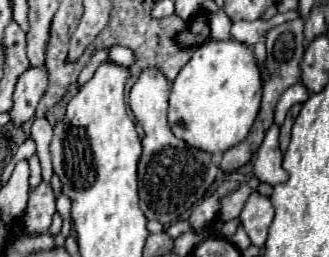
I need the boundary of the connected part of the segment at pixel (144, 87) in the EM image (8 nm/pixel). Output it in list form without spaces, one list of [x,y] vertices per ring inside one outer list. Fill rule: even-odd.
[[[144,70],[130,90],[130,108],[146,132],[138,164],[140,208],[148,220],[158,220],[164,226],[174,224],[178,218],[182,218],[184,212],[190,212],[192,206],[196,206],[206,196],[210,184],[216,180],[220,170],[212,162],[212,156],[208,152],[188,146],[184,140],[172,134],[166,120],[168,94],[170,82],[158,70]],[[190,160],[194,160],[194,164]]]

